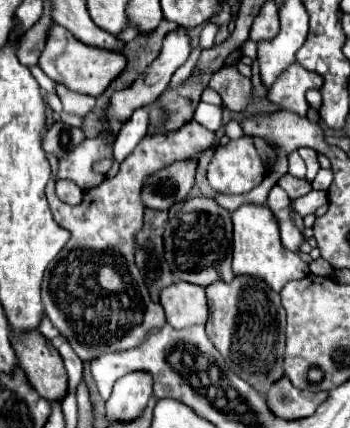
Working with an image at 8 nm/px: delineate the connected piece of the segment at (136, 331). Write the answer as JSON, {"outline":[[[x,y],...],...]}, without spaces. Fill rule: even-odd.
{"outline":[[[191,121],[175,131],[145,135],[121,163],[119,173],[113,179],[105,177],[103,183],[85,189],[79,205],[61,201],[55,195],[53,183],[47,185],[45,193],[53,219],[71,231],[71,239],[51,267],[47,267],[41,295],[47,317],[69,341],[79,359],[95,359],[105,353],[139,347],[151,329],[163,327],[163,307],[151,301],[149,289],[135,265],[135,235],[143,227],[145,213],[145,203],[141,201],[143,179],[179,159],[197,157],[211,145],[215,145],[213,131]]]}

